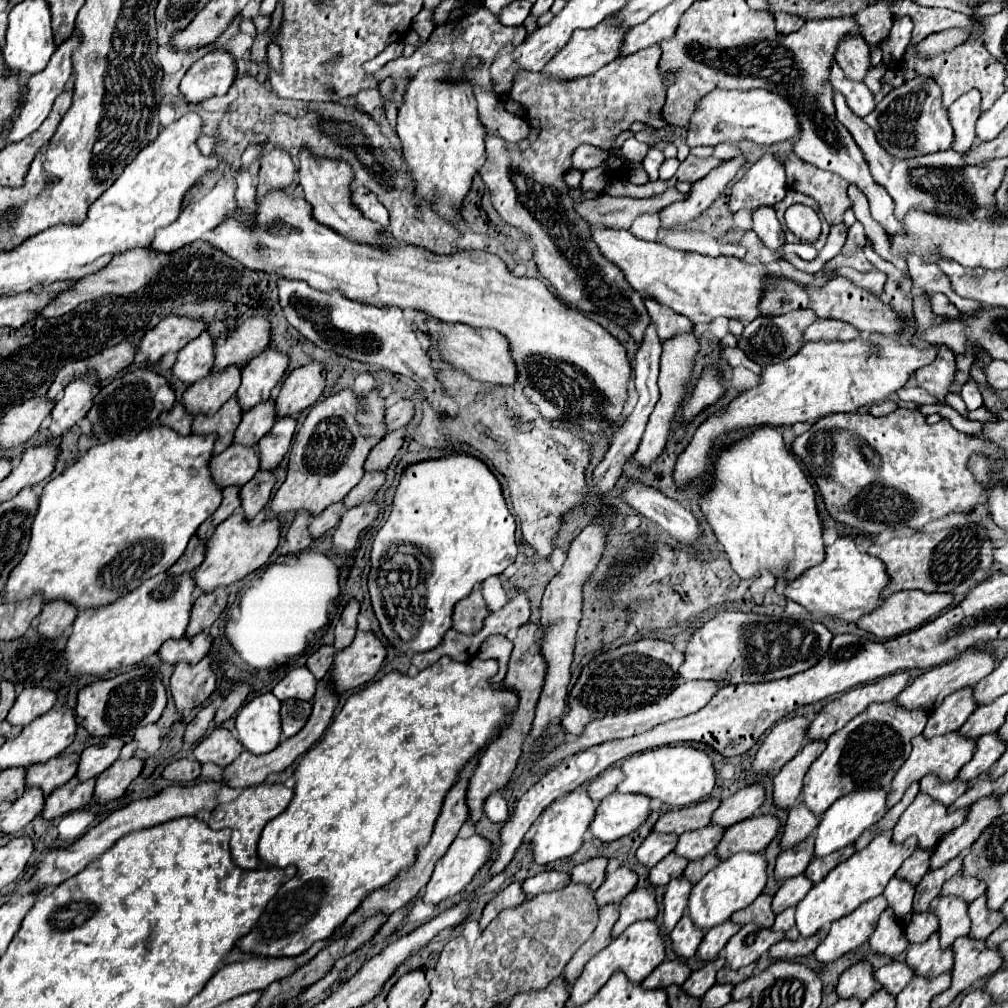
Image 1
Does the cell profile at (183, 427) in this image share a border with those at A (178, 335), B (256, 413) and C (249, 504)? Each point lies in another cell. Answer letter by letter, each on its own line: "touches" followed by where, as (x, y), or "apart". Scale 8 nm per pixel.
A: apart
B: apart
C: apart

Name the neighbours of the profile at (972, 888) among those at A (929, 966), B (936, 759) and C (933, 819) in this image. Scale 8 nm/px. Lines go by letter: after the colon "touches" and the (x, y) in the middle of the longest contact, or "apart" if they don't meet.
A: apart
B: apart
C: apart

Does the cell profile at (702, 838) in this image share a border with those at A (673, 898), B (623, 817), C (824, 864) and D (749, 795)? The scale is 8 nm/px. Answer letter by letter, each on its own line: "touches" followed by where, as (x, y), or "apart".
A: apart
B: apart
C: apart
D: touches (718, 826)

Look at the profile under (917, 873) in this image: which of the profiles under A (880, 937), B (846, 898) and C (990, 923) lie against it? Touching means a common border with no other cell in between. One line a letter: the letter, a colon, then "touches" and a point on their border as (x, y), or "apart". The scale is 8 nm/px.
A: apart
B: touches (904, 860)
C: apart

